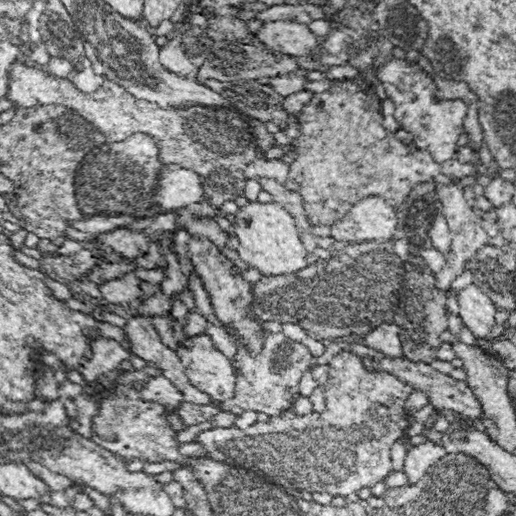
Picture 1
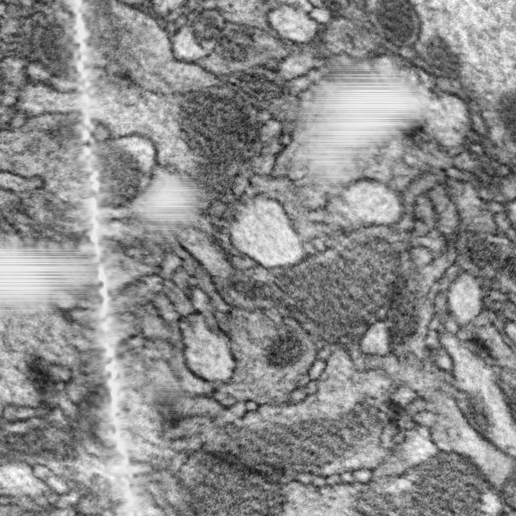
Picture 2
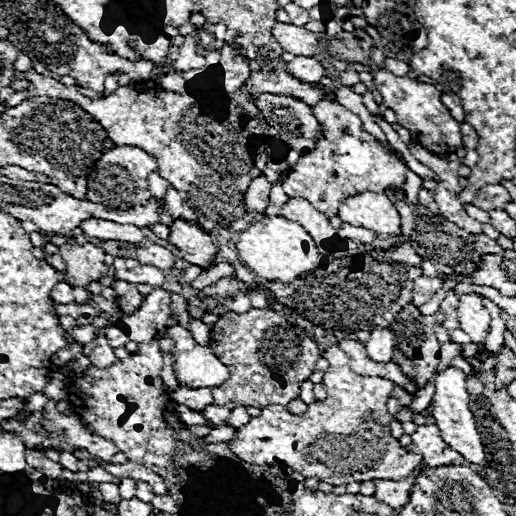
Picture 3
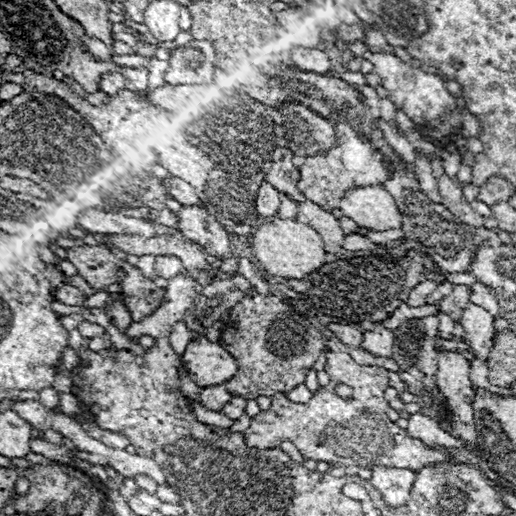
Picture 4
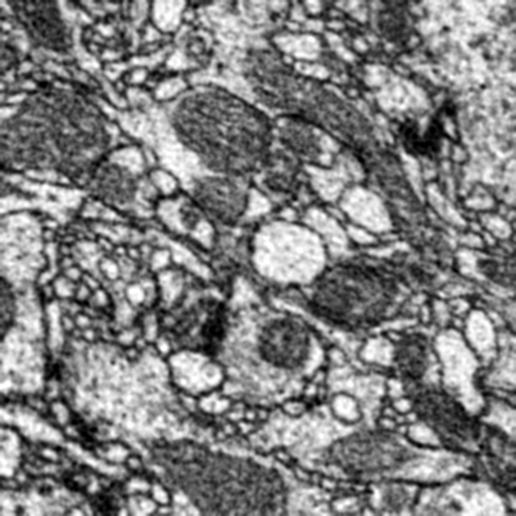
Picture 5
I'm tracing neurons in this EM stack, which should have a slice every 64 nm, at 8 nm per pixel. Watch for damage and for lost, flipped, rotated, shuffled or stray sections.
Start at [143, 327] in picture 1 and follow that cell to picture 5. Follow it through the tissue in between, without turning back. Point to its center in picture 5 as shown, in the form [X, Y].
[215, 404]

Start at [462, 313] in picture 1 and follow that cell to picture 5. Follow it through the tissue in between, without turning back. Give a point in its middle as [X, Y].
[480, 331]

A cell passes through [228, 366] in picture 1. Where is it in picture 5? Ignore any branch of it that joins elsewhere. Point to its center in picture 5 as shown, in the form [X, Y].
[193, 372]

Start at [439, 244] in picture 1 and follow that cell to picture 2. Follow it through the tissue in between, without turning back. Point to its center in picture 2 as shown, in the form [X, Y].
[447, 214]

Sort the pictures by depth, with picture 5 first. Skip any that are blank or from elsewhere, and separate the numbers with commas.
5, 4, 3, 2, 1

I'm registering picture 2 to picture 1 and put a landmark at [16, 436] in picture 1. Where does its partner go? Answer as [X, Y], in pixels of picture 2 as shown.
[21, 440]

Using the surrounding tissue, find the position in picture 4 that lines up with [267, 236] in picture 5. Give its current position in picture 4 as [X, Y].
[274, 236]

